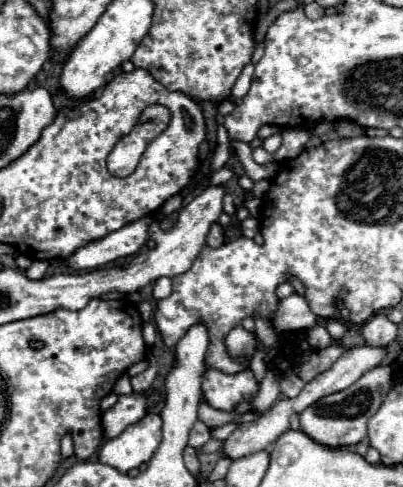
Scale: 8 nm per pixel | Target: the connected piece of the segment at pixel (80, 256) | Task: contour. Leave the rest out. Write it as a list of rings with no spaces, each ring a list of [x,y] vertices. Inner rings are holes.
[[[145,216],[137,222],[131,222],[129,226],[123,226],[121,230],[107,234],[105,238],[97,242],[89,242],[81,246],[81,250],[75,250],[69,258],[63,262],[73,270],[95,270],[109,262],[115,262],[117,258],[127,258],[139,252],[139,248],[147,242],[147,228],[151,224],[151,216]]]

